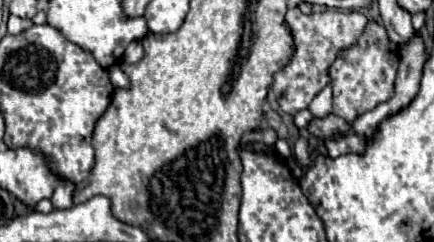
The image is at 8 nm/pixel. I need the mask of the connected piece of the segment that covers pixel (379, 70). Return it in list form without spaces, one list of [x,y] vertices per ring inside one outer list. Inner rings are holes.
[[[372,22],[366,26],[358,44],[336,58],[330,68],[332,90],[334,90],[334,114],[352,122],[356,116],[376,108],[380,102],[388,100],[394,92],[394,80],[398,70],[398,52],[386,38],[380,24]]]

